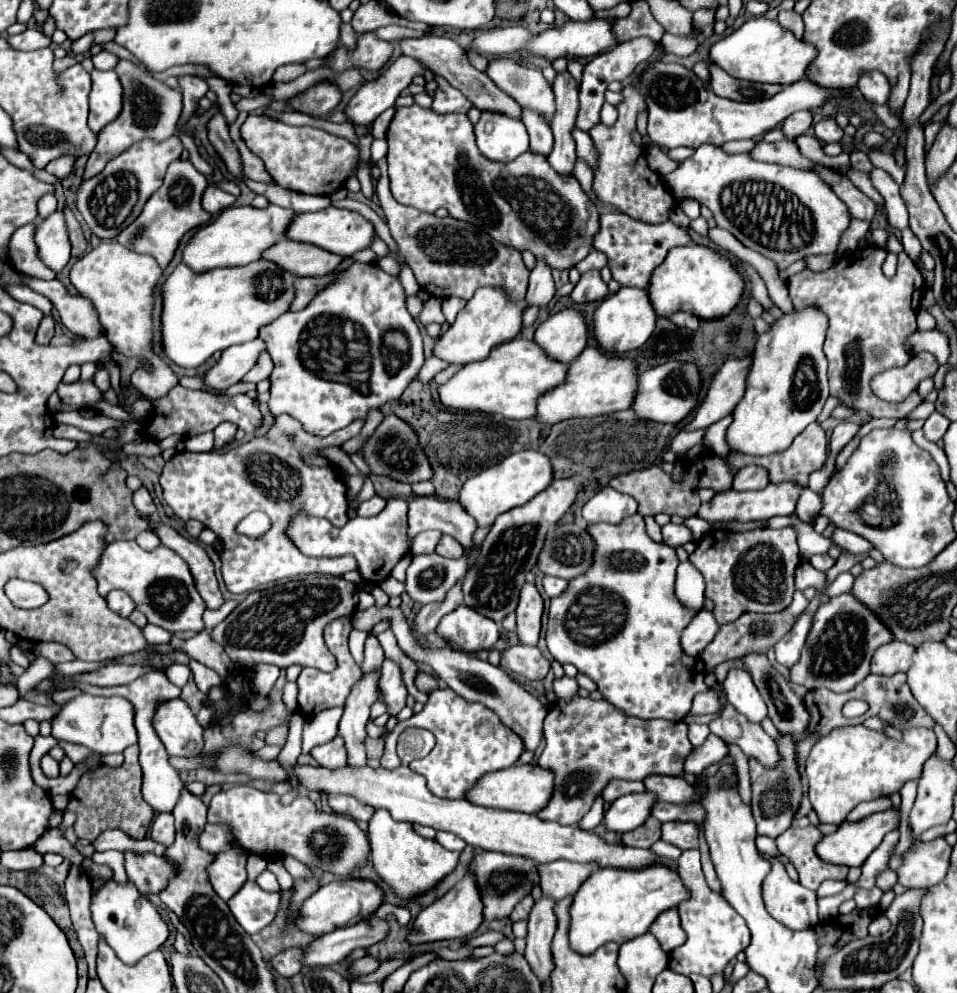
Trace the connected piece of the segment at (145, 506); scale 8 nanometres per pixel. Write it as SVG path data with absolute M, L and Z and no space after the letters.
M141 487L139 491L135 491L133 503L135 503L135 509L141 515L153 515L157 511L157 507L155 507L155 503L153 503L153 499L151 499L151 495L149 495L149 491L145 487Z

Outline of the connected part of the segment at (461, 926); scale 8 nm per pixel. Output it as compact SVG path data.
M467 873L447 895L437 899L433 905L423 909L415 919L413 931L407 935L411 943L427 943L427 941L441 941L441 939L465 939L473 935L479 925L483 923L483 901L479 897L479 885L475 877Z

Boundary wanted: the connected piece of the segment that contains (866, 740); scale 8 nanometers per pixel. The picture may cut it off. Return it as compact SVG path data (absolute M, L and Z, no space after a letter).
M855 725L855 727L837 727L833 729L829 735L821 737L815 747L809 753L807 759L807 779L809 779L809 801L811 807L815 809L815 813L819 815L821 823L833 823L839 825L847 819L847 815L861 803L861 801L871 801L883 795L893 795L899 793L901 787L911 781L911 779L919 779L923 763L935 753L937 749L937 739L933 729L925 729L925 727L913 727L903 731L903 739L891 739L881 731L871 731L863 725Z

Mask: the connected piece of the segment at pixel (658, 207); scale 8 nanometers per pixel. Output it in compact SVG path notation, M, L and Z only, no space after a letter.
M627 85L621 93L623 101L615 105L619 113L617 123L613 127L605 127L599 123L589 131L597 153L597 167L593 171L593 191L599 201L603 201L605 205L613 205L619 213L625 213L631 219L639 219L651 225L665 223L669 221L669 213L675 207L675 197L665 189L661 177L649 169L645 153L631 141L631 131L635 131L637 113L645 109L645 99L631 85Z

